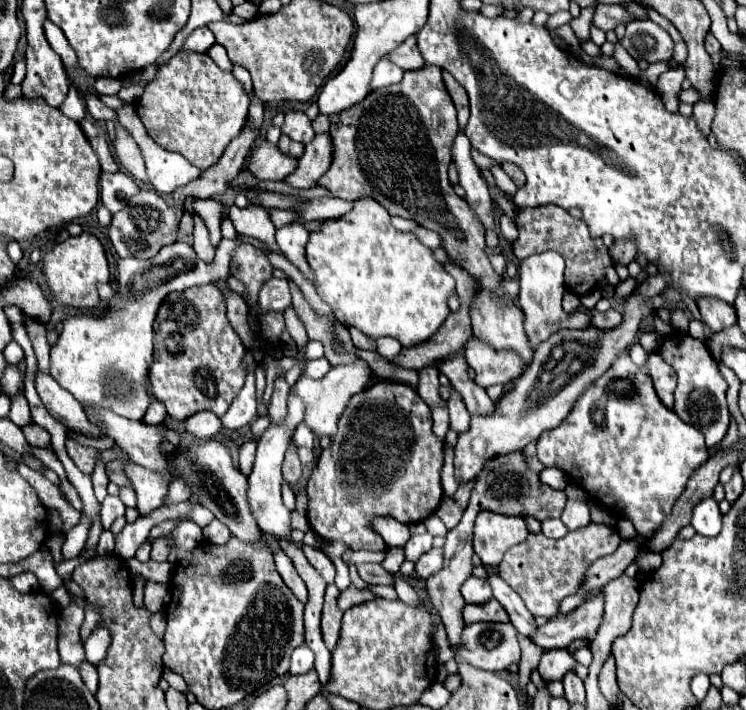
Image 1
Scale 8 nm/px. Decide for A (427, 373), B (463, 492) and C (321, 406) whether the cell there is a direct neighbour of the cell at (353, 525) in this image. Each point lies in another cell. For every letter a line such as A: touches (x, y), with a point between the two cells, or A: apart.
A: touches (419, 394)
B: touches (439, 504)
C: touches (346, 406)

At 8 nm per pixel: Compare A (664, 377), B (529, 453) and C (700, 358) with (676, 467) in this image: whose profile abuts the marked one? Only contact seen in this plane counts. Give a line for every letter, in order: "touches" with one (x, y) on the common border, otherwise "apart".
A: touches (656, 392)
B: touches (538, 458)
C: touches (692, 426)

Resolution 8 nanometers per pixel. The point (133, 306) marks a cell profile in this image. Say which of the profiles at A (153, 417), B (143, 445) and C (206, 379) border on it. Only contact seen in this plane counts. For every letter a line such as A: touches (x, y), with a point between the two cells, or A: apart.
A: touches (147, 409)
B: touches (114, 412)
C: touches (156, 315)

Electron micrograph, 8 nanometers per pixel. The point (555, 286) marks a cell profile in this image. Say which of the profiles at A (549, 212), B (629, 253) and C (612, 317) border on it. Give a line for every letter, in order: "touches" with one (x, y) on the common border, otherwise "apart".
A: touches (558, 254)
B: apart
C: touches (588, 317)

